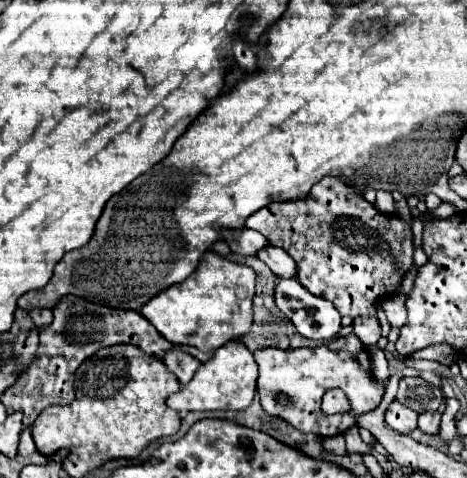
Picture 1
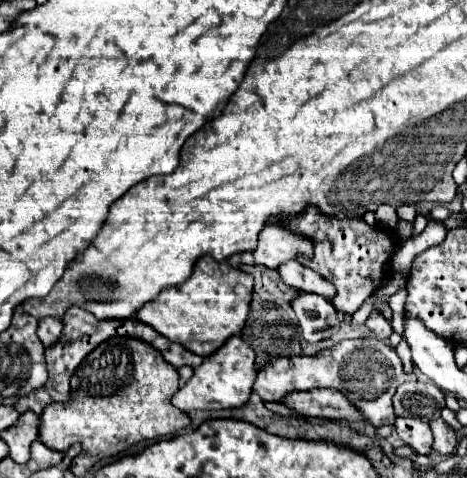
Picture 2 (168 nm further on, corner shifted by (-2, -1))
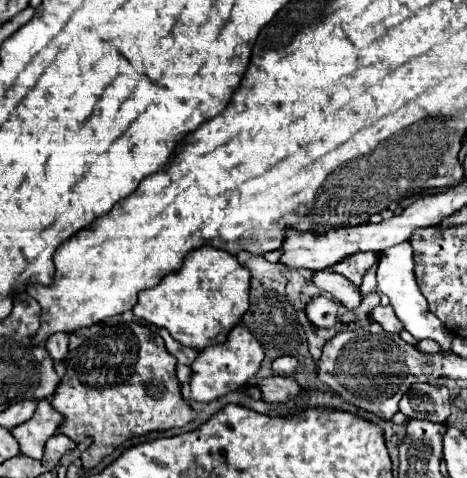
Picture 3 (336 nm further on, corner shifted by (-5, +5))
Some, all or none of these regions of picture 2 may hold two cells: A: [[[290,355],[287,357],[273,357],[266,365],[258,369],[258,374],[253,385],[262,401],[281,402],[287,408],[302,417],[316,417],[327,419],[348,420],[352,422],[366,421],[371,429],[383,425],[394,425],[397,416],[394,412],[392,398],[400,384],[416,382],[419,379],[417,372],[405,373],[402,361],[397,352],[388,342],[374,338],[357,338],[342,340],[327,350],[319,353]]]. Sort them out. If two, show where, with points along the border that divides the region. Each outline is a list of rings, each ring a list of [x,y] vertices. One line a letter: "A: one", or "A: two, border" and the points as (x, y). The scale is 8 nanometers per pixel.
A: two, border (279, 401), (293, 390), (329, 387), (339, 390), (360, 412), (364, 419)

